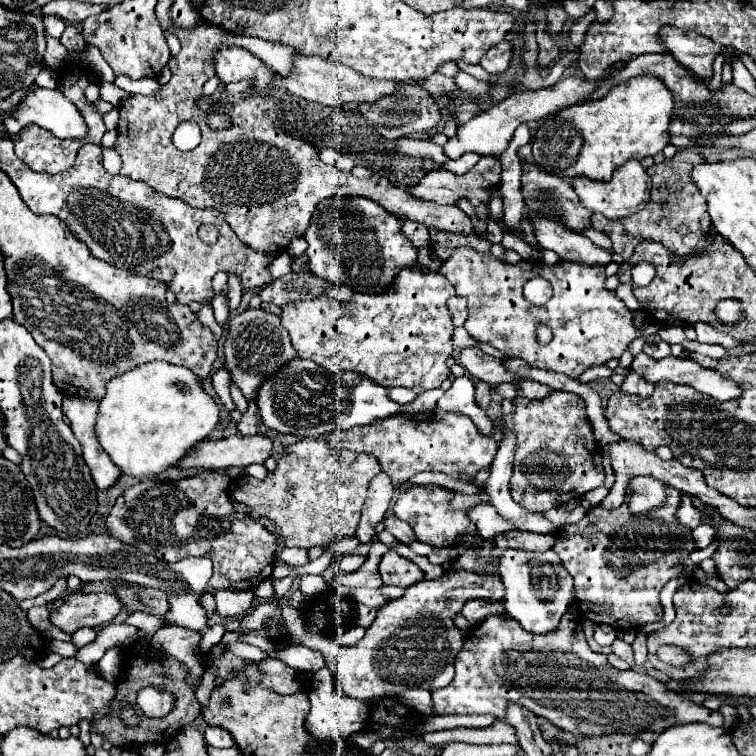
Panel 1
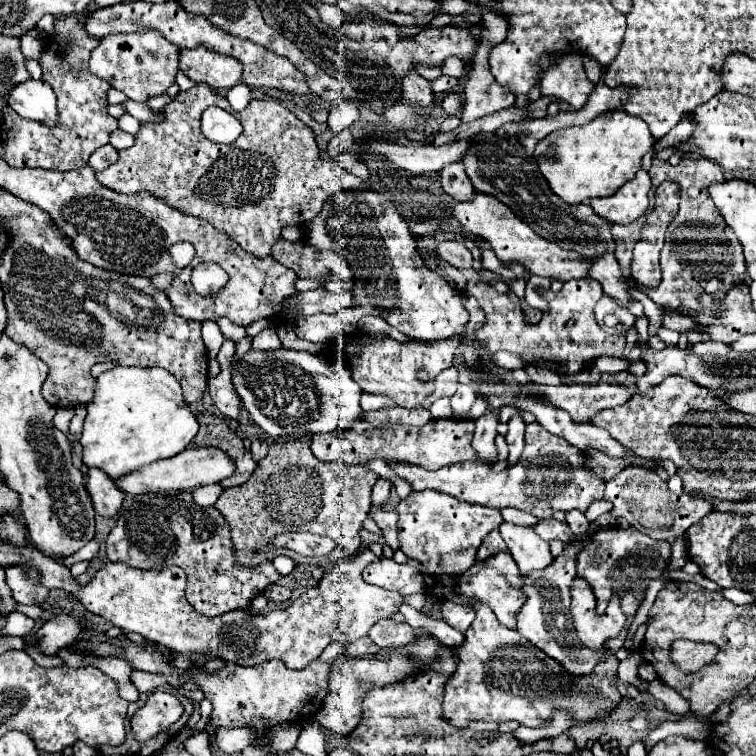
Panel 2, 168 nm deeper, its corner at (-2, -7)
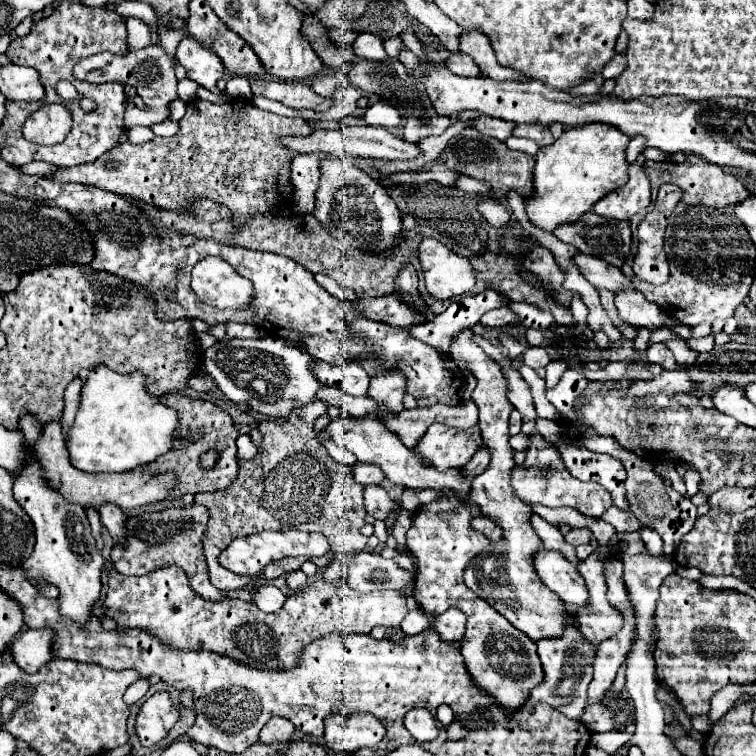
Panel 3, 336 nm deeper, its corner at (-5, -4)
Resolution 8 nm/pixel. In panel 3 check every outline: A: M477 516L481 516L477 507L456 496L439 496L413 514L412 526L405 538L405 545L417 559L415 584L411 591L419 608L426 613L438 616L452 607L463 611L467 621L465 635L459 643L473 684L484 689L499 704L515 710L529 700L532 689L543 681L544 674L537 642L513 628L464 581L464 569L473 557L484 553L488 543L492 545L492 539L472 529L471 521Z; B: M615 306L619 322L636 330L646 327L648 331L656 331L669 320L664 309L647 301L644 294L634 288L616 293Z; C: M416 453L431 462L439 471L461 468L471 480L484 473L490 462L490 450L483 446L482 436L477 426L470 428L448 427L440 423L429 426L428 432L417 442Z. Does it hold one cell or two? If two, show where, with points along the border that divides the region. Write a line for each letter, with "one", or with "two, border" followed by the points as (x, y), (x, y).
A: one
B: one
C: two, border (482, 446), (471, 457), (460, 467)

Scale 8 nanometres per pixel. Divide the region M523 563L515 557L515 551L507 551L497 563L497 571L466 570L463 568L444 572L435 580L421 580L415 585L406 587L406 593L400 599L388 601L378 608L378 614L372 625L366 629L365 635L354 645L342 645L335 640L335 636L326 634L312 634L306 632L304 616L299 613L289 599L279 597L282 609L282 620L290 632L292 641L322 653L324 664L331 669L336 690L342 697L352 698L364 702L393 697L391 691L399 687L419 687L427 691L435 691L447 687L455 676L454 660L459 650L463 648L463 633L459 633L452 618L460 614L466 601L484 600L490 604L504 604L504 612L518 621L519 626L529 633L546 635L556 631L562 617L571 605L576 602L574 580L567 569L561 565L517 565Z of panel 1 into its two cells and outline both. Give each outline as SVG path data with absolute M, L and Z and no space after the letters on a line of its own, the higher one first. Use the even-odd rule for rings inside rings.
M507 551L497 563L497 571L506 587L504 612L518 621L529 633L546 635L556 631L562 617L576 602L574 580L561 565L517 565L523 563L515 557L515 551Z
M463 568L444 572L435 580L421 580L415 585L406 587L406 593L400 599L388 601L378 608L378 614L372 625L366 629L365 635L354 645L342 645L335 640L335 636L326 634L312 634L306 632L304 616L299 613L289 599L279 597L282 609L282 620L290 632L292 641L322 653L324 664L331 669L336 690L342 697L352 698L364 702L393 697L391 691L399 687L419 687L427 691L435 691L447 687L455 676L454 660L459 650L463 648L463 633L459 633L452 618L460 614L466 601L484 600L490 604L504 602L506 587L498 571L466 570Z

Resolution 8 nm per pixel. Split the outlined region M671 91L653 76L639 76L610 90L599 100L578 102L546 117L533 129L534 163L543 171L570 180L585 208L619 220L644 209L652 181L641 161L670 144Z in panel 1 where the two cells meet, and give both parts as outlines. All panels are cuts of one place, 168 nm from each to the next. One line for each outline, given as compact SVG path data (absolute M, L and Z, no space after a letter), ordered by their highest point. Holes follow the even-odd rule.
M639 76L626 84L617 85L599 100L578 102L576 105L564 107L537 123L536 127L539 129L533 129L535 140L531 144L534 163L550 175L562 177L564 180L585 177L596 182L609 182L614 171L622 168L626 161L655 157L670 144L669 126L673 105L671 91L665 87L663 81L653 76Z
M637 160L626 161L622 168L617 168L609 182L596 182L585 177L574 177L574 180L570 182L585 208L591 209L594 213L603 213L610 220L619 220L644 209L644 205L650 200L652 188L652 181L647 170Z

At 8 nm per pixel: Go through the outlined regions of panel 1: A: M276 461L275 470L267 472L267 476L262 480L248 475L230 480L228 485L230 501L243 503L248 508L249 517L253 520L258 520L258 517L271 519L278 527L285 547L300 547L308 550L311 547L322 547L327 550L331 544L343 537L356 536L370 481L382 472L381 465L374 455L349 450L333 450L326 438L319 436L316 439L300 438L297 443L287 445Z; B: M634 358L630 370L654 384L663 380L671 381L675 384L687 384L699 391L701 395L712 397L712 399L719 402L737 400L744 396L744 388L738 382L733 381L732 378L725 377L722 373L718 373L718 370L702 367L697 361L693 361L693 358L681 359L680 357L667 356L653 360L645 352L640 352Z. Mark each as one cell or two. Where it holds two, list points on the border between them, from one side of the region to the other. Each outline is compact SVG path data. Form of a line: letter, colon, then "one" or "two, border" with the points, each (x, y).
A: one
B: one

